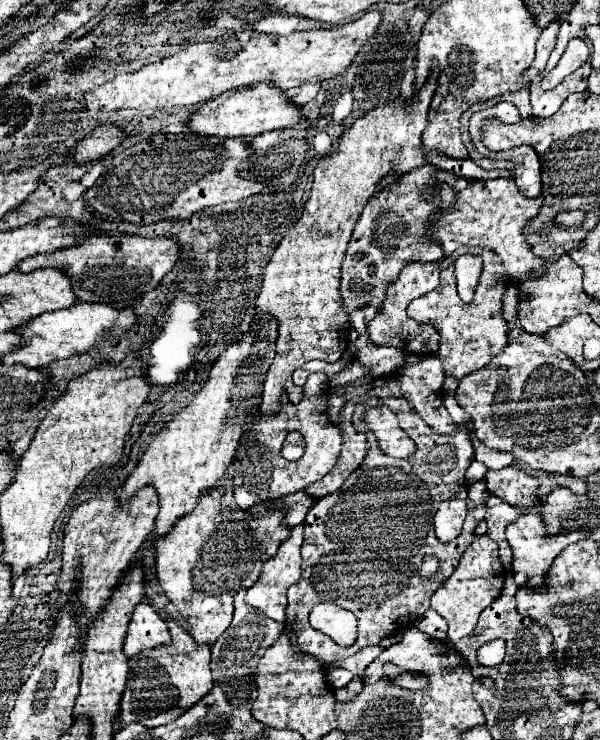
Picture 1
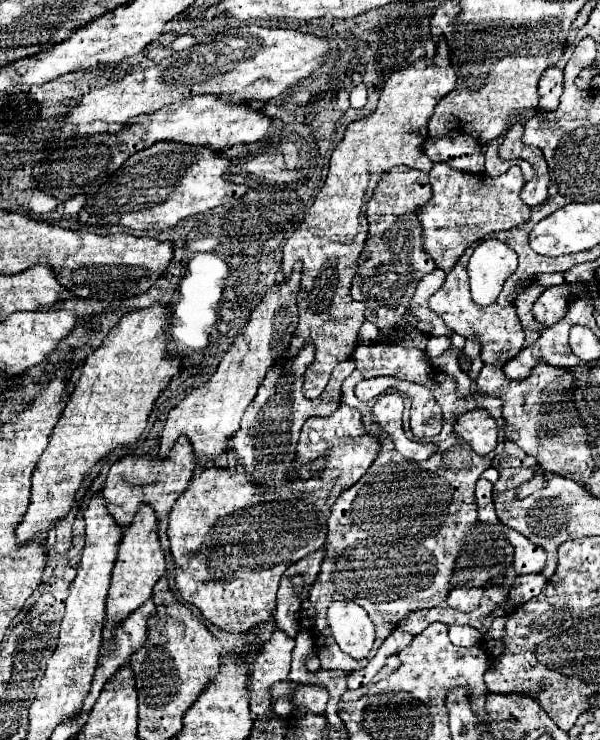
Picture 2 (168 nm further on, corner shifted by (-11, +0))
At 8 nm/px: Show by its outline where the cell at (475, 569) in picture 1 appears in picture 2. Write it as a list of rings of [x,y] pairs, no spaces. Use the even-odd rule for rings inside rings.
[[[453,589],[447,597],[447,603],[463,613],[471,613],[479,607],[479,599],[483,597],[483,589]]]

